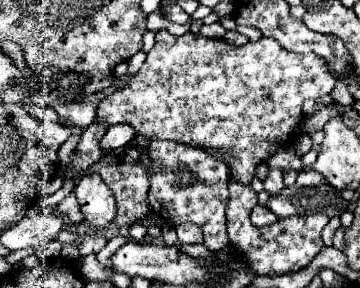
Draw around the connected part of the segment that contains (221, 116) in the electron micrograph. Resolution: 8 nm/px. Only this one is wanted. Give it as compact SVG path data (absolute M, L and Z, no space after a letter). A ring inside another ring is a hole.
M159 31L155 35L155 45L147 53L147 59L143 67L135 75L109 75L111 87L115 91L107 97L103 97L97 105L97 119L85 129L81 135L81 141L77 145L79 161L73 167L73 173L67 175L63 189L53 193L51 197L38 197L34 206L37 208L57 207L61 199L65 199L73 191L73 177L77 171L93 165L97 161L97 141L105 135L105 125L113 123L127 123L135 129L135 135L147 137L151 141L155 139L169 139L175 143L183 143L189 147L201 147L209 155L221 159L227 167L231 177L241 185L251 185L255 167L259 163L265 163L271 159L279 147L293 143L299 135L297 129L303 115L303 103L305 99L319 99L329 95L335 89L337 77L329 73L329 67L325 61L321 61L315 53L299 55L287 49L281 49L273 37L261 37L259 41L249 41L241 47L227 43L225 39L207 39L193 33L185 33L181 37L175 37L167 31ZM119 81L127 81L127 85L121 89L117 87Z

